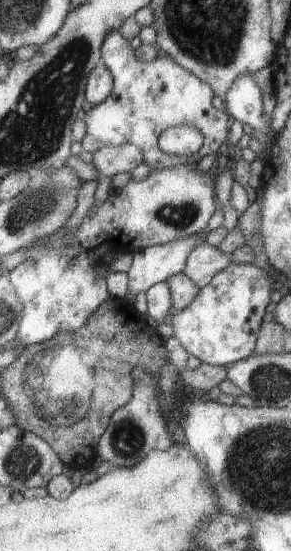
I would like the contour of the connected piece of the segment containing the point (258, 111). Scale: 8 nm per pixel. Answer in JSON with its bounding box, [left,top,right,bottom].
[224,72,273,133]

